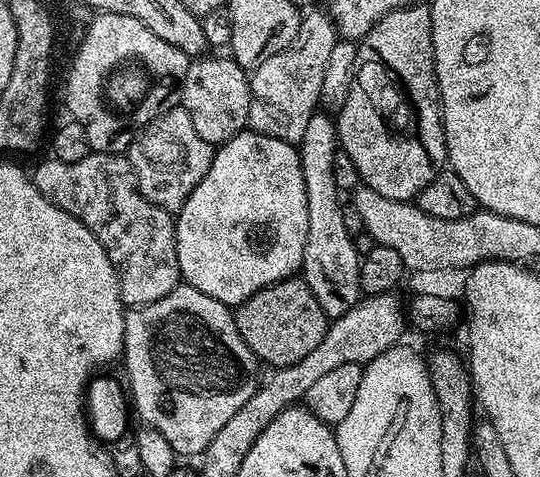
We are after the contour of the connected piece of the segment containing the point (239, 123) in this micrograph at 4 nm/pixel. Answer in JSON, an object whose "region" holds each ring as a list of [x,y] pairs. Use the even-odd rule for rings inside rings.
{"region":[[[206,54],[191,59],[182,79],[180,106],[188,118],[192,118],[192,126],[196,126],[196,134],[200,134],[204,142],[215,146],[227,144],[237,132],[247,127],[250,119],[250,76],[247,69],[226,54]]]}

